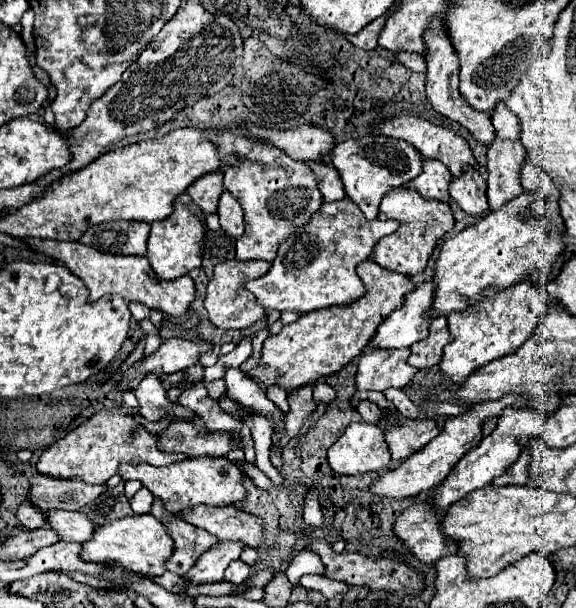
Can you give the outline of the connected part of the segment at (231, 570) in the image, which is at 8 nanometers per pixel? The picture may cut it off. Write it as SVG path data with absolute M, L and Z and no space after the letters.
M235 560L235 562L231 562L231 564L227 566L227 570L225 570L225 580L227 580L227 582L233 582L233 584L239 584L239 582L243 582L243 580L249 576L249 572L251 572L251 566L249 566L249 564L245 564L245 562L241 562L241 560Z

